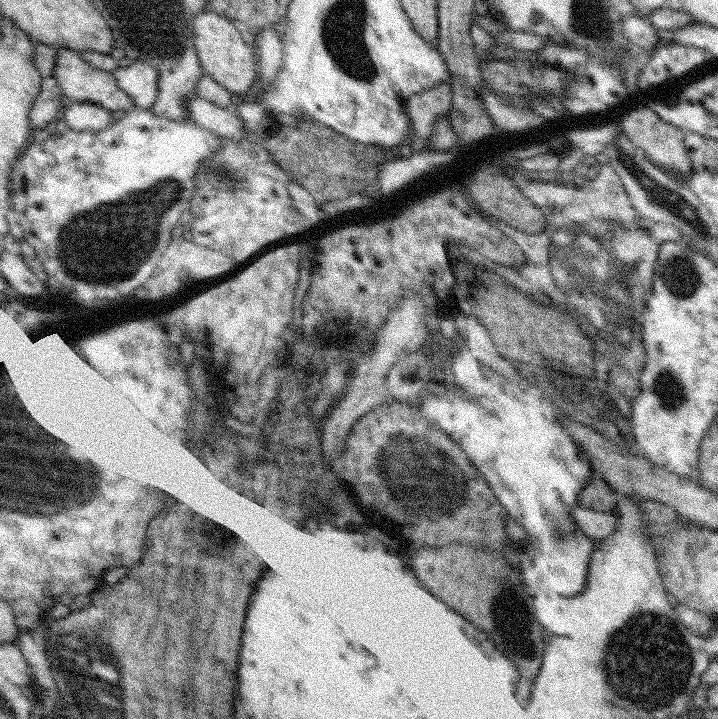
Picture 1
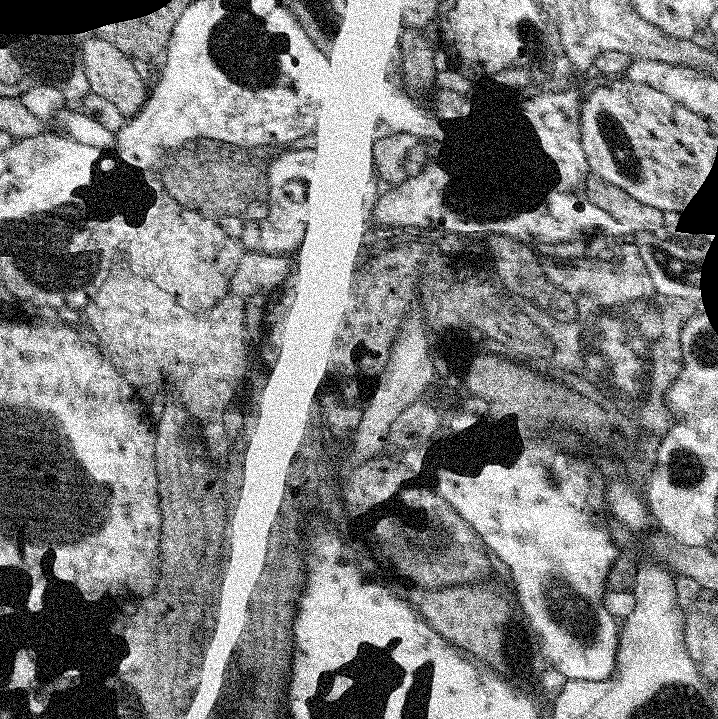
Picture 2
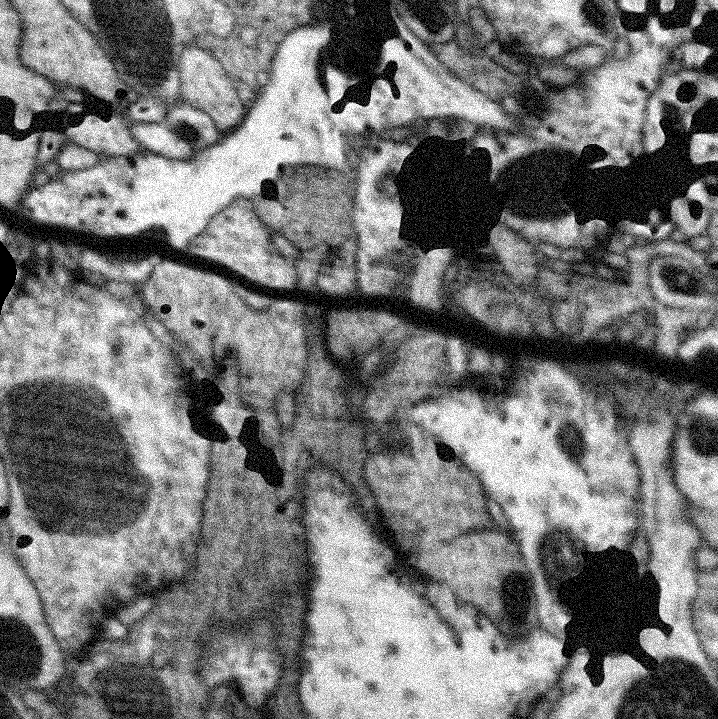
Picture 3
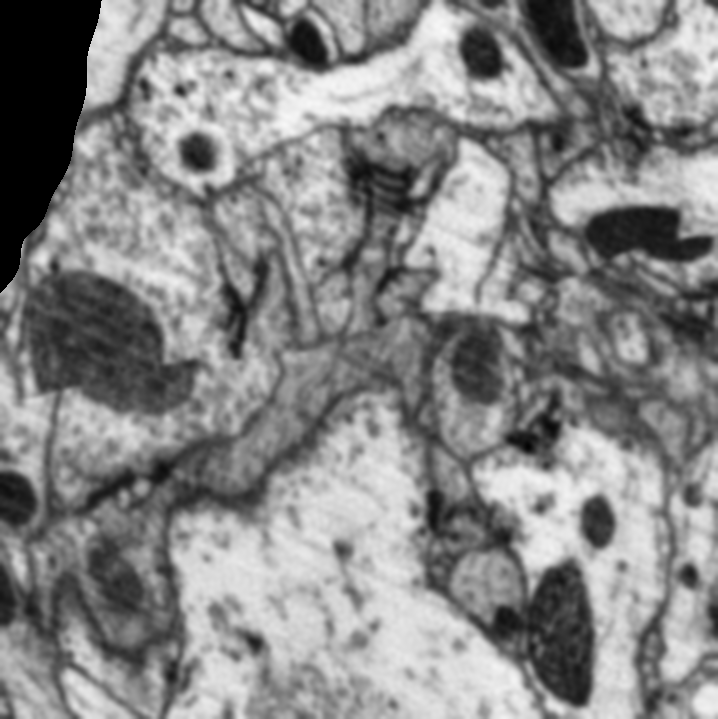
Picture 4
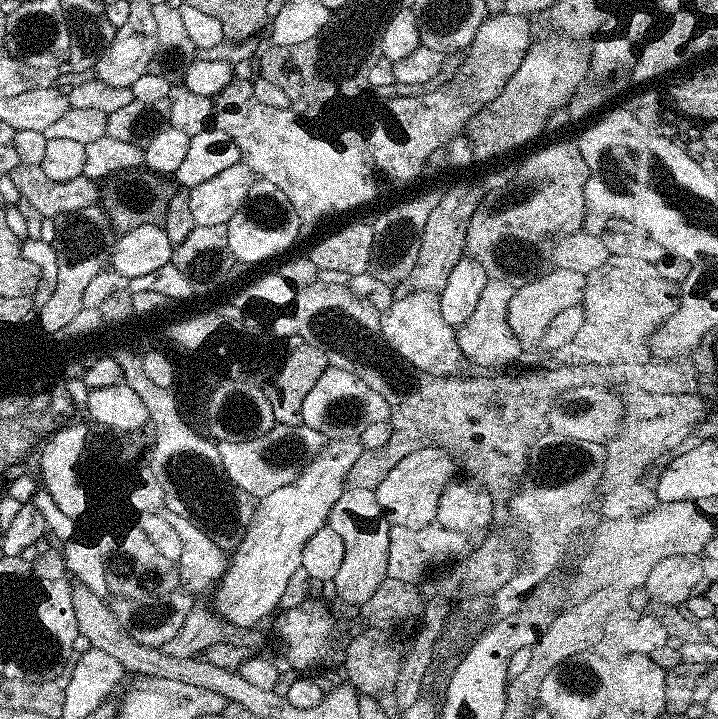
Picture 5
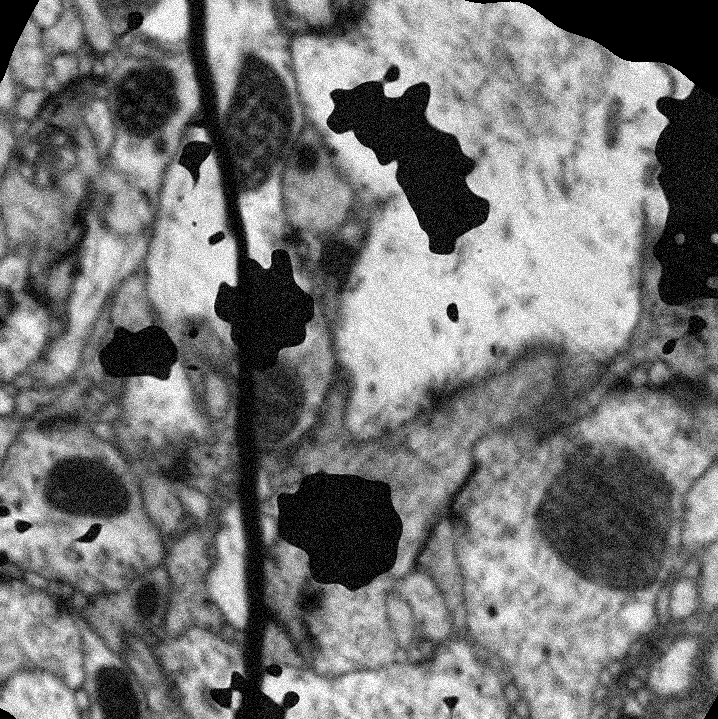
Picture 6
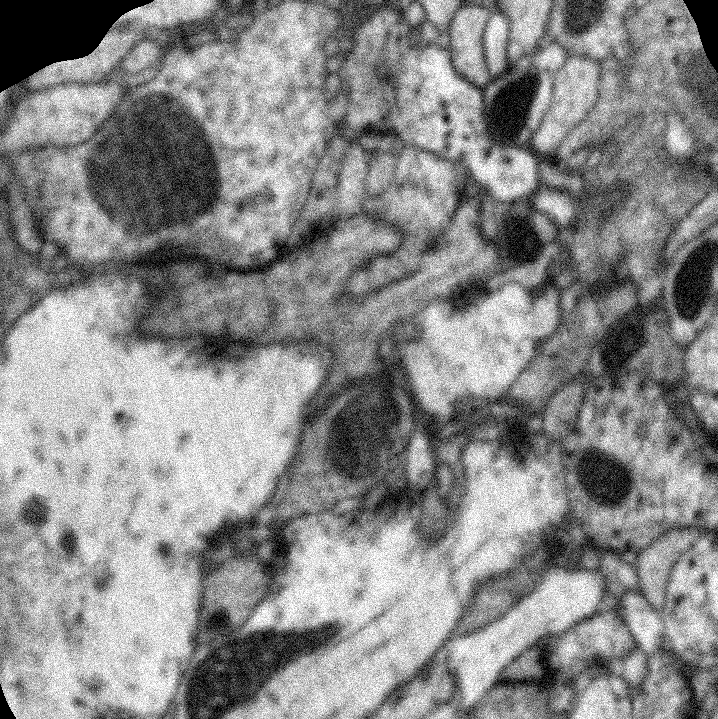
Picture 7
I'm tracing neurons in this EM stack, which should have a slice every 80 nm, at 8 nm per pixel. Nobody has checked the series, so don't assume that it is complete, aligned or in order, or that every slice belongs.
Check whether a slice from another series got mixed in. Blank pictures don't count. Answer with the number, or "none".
5

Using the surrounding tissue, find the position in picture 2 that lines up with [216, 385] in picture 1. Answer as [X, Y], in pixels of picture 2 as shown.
[184, 438]

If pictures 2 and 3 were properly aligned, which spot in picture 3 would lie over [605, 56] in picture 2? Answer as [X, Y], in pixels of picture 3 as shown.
[677, 45]

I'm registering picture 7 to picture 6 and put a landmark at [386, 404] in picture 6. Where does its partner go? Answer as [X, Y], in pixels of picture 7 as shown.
[273, 373]

